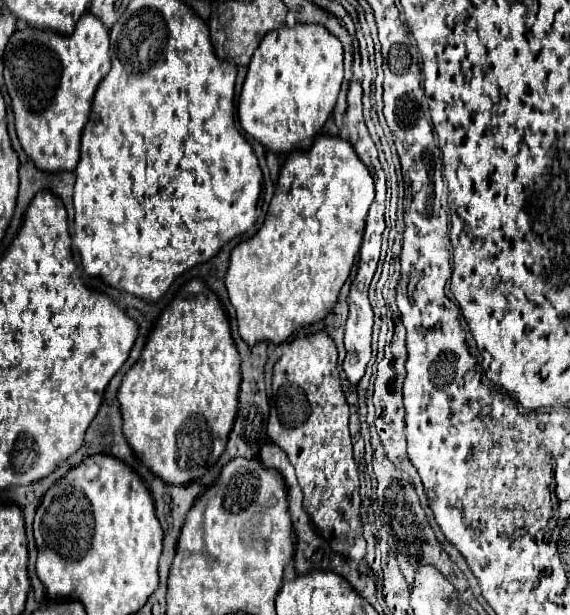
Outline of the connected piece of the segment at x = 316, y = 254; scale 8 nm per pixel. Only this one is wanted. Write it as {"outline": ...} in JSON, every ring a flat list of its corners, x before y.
{"outline":[[318,136,308,150,290,152,282,166,282,176,278,178,262,228,250,240,240,242,230,254,226,290,236,310,240,336,246,344,282,344,300,328,326,318,360,252,366,214,372,200,374,180,360,158,356,158,350,142,336,136]]}

